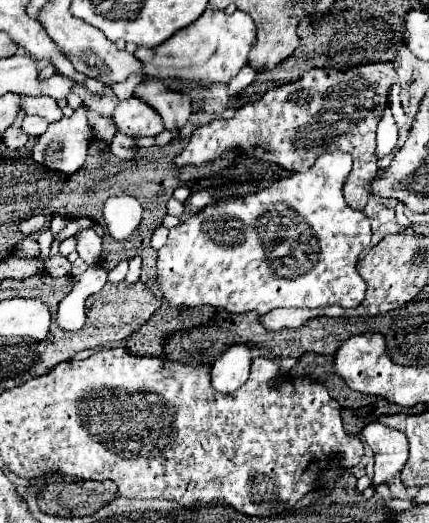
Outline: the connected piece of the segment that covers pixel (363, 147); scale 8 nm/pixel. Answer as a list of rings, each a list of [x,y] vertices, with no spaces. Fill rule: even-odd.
[[[390,62],[364,64],[348,70],[314,68],[300,80],[266,92],[258,102],[236,110],[230,120],[214,120],[192,132],[184,152],[176,156],[176,166],[202,166],[224,152],[242,148],[262,162],[276,162],[290,172],[306,172],[314,160],[332,150],[346,150],[354,158],[354,168],[344,184],[344,198],[354,210],[364,210],[368,182],[376,178],[376,126],[396,72]]]

